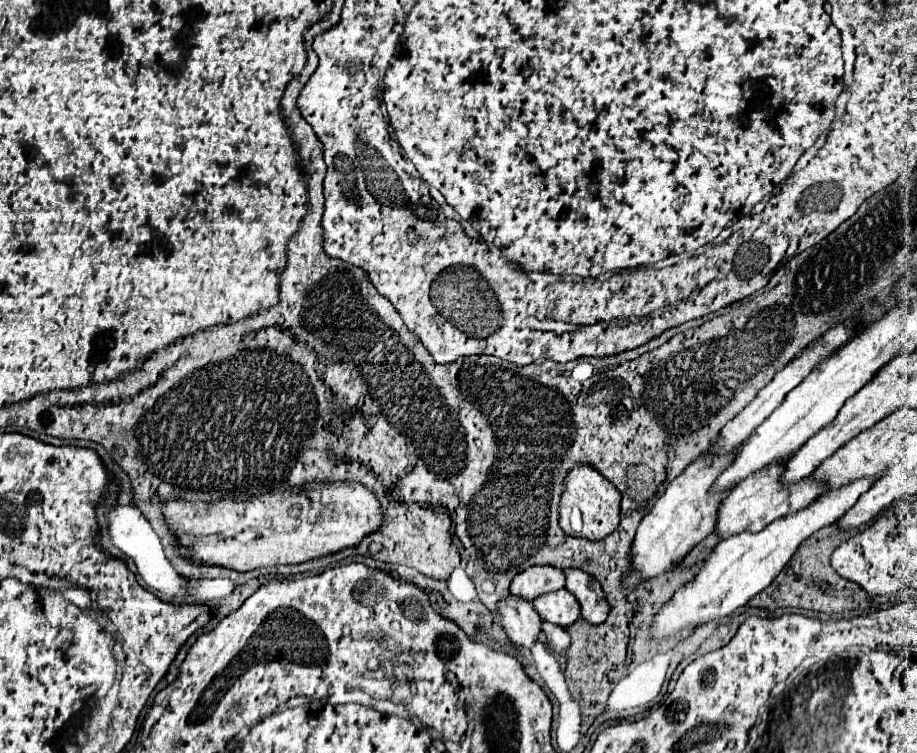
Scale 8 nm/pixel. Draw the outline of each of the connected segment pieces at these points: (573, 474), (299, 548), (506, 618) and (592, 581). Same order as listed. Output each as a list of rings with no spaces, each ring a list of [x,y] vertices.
[[[576,464],[564,480],[564,492],[560,498],[560,528],[570,536],[600,540],[608,536],[620,522],[620,492],[590,464]]]
[[[322,482],[322,484],[306,484],[296,492],[296,488],[262,494],[246,502],[186,502],[186,500],[170,500],[162,504],[164,516],[170,528],[180,536],[180,542],[186,550],[190,550],[192,560],[204,564],[218,564],[226,568],[234,568],[238,572],[248,572],[264,566],[280,566],[280,564],[300,564],[330,552],[338,552],[348,546],[356,546],[366,534],[374,532],[380,526],[380,504],[376,496],[358,482]]]
[[[508,594],[506,600],[498,602],[496,608],[508,638],[518,646],[530,648],[542,630],[542,618],[532,604],[520,596]]]
[[[566,568],[564,576],[566,576],[566,590],[572,592],[580,602],[582,618],[594,626],[602,624],[610,608],[598,580],[578,568]]]

